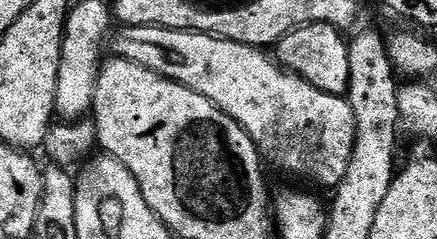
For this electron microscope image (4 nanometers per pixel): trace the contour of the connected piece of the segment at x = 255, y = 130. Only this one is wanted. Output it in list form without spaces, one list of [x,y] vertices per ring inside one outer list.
[[[155,26],[118,27],[112,33],[111,48],[112,44],[114,57],[150,68],[169,80],[195,90],[195,94],[203,94],[203,98],[223,110],[223,114],[227,114],[252,138],[257,151],[279,171],[290,172],[301,180],[310,180],[328,190],[336,189],[338,182],[347,174],[347,162],[351,162],[351,150],[355,146],[355,114],[351,114],[348,99],[315,90],[311,82],[303,82],[303,78],[294,72],[285,71],[272,55],[262,49],[221,40],[202,32],[167,30]]]

